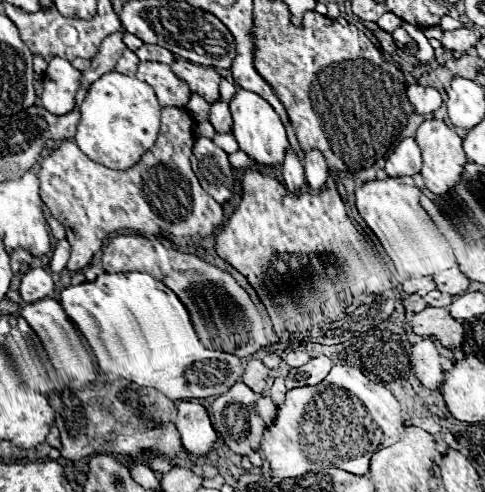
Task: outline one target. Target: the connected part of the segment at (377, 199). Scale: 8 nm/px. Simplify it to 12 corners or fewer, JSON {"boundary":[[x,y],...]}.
{"boundary":[[411,176],[355,188],[361,218],[397,272],[457,264]]}

